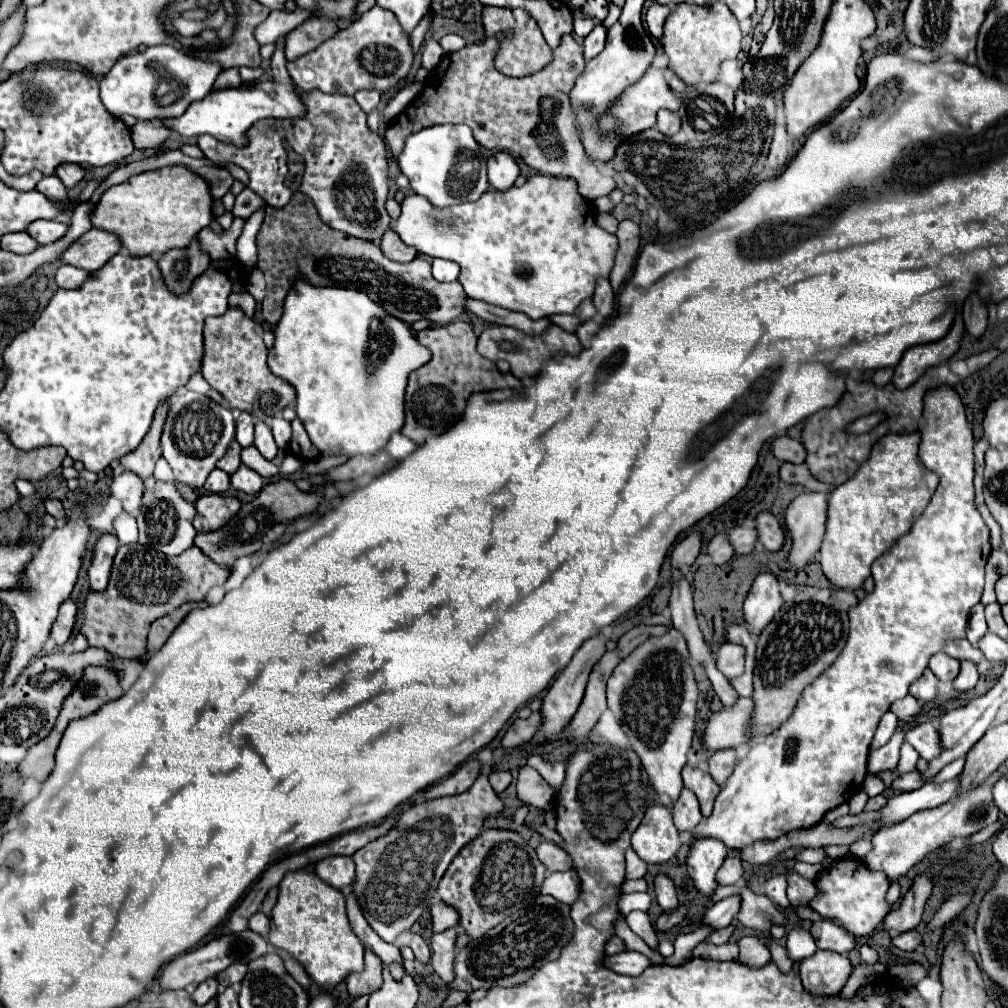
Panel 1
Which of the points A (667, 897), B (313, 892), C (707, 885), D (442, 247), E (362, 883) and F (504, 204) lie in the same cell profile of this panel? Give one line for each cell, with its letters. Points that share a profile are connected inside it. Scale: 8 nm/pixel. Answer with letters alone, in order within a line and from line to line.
A
B
C
D F
E

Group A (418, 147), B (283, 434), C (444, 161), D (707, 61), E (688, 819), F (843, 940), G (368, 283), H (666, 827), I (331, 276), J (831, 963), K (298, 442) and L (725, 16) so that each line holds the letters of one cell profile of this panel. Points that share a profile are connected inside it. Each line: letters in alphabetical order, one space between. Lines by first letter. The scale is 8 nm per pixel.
A C
B
D L
E
F
G I
H
J
K

